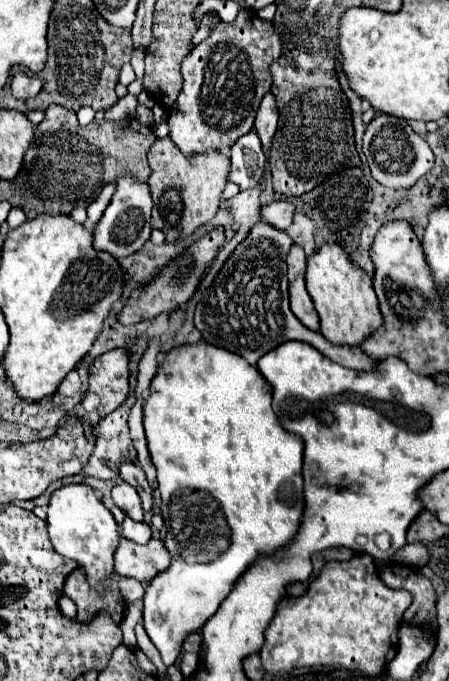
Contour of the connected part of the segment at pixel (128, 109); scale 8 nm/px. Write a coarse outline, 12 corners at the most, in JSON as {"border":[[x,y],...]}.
{"border":[[126,95],[106,111],[104,119],[122,121],[136,113],[136,97]]}

